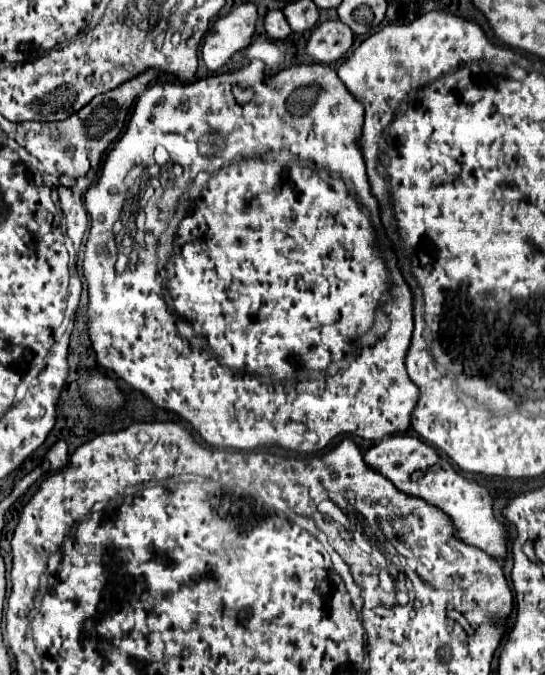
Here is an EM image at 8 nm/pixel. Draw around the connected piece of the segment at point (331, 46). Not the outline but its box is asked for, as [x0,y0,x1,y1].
[306,20,354,64]

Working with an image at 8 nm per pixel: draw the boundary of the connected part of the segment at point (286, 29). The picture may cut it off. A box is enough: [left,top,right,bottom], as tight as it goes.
[264,10,290,40]

